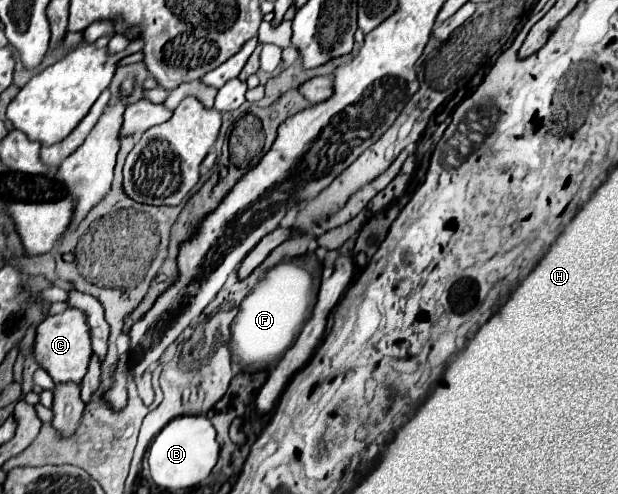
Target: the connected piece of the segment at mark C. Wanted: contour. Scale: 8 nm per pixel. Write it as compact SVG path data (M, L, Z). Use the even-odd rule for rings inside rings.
M68 308L64 314L46 316L38 328L36 328L36 344L34 344L34 360L40 368L44 368L54 382L82 382L82 376L86 374L88 360L92 356L90 336L88 336L88 324L86 316L76 310Z

